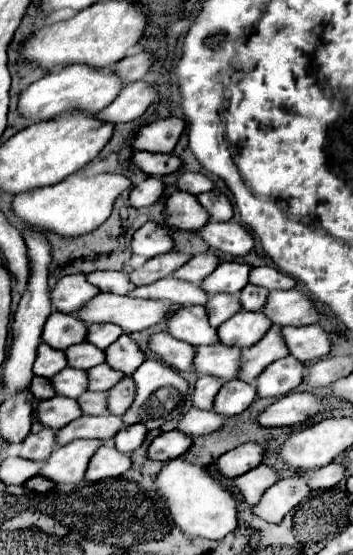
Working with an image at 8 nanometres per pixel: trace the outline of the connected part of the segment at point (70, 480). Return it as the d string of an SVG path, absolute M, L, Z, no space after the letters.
M73 440L71 444L53 450L49 460L43 464L41 476L55 484L77 484L85 478L91 456L99 446L113 446L113 440Z

